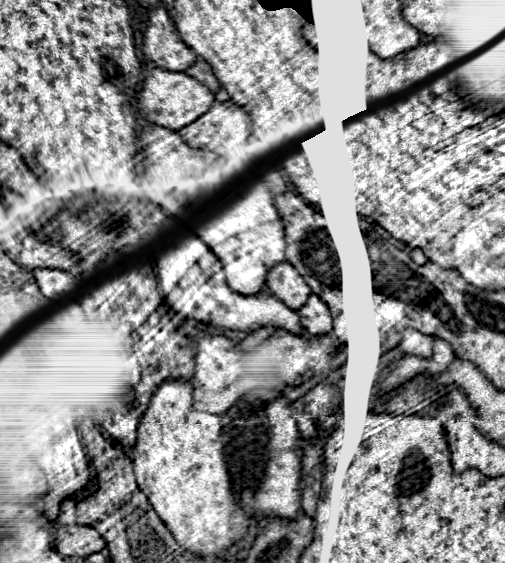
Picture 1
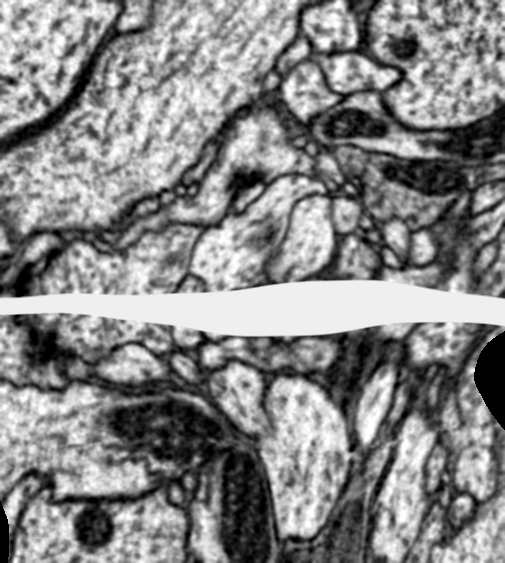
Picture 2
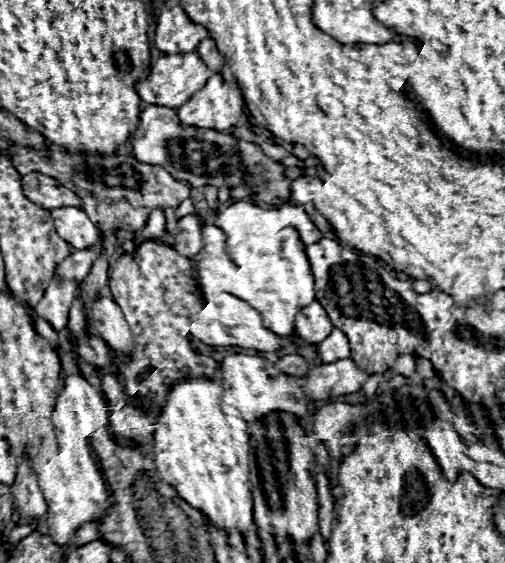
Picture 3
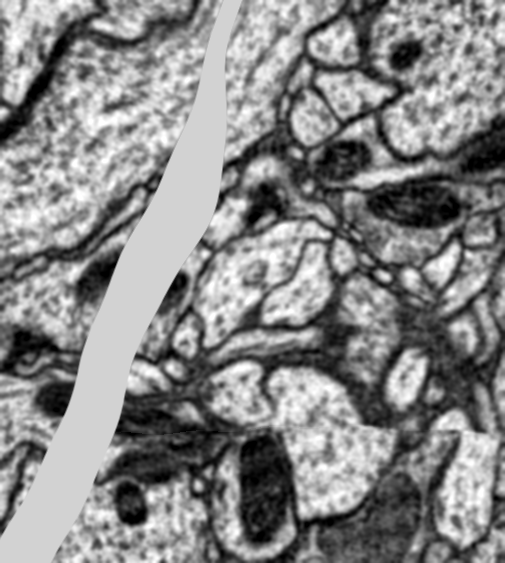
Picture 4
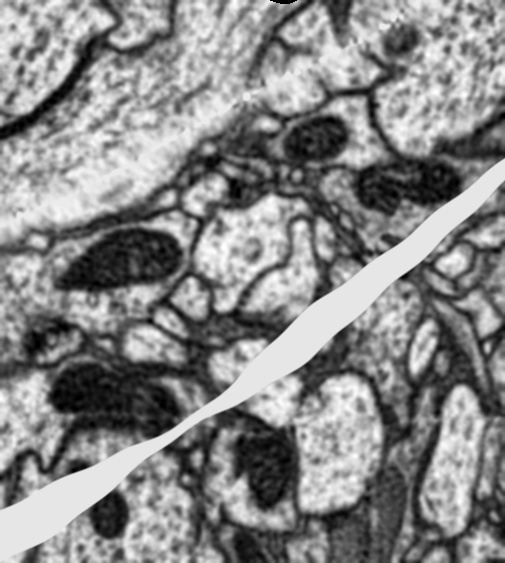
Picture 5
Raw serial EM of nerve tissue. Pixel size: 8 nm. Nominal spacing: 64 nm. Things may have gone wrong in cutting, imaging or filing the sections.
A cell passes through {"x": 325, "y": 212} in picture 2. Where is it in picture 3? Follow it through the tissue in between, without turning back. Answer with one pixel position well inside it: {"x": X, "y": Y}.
{"x": 215, "y": 318}

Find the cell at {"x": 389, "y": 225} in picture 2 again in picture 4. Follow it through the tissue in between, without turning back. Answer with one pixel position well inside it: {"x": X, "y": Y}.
{"x": 411, "y": 279}

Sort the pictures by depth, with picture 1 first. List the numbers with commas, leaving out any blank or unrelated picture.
1, 3, 5, 4, 2

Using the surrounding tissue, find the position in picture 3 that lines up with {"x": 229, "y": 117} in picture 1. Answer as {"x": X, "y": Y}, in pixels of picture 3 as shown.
{"x": 229, "y": 89}

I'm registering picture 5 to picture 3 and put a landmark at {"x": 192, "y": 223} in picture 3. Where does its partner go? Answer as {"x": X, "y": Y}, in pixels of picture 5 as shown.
{"x": 313, "y": 219}

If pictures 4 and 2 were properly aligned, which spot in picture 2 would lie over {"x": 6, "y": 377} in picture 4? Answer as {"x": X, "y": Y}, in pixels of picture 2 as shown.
{"x": 38, "y": 393}

